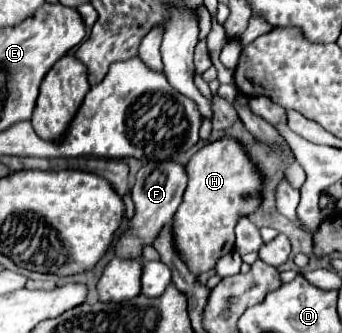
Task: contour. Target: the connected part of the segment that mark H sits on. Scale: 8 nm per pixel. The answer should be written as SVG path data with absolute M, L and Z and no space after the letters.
M221 138L203 146L191 156L185 172L189 182L173 218L173 246L189 272L199 276L209 272L223 254L233 252L233 228L239 216L247 216L259 206L261 180L241 144L233 138Z

